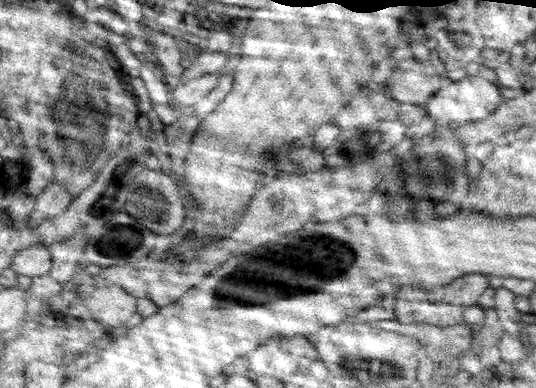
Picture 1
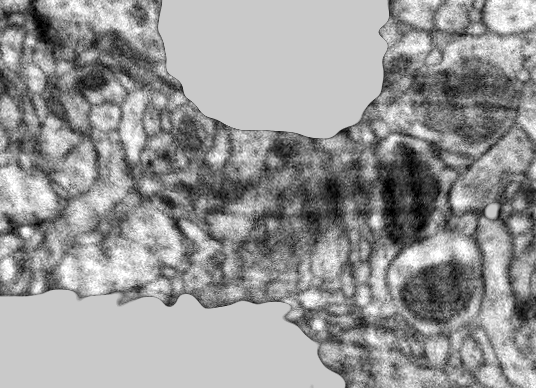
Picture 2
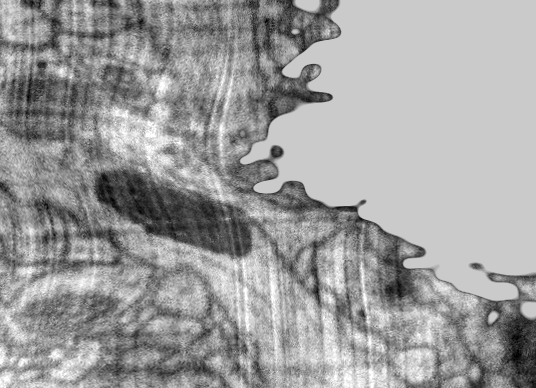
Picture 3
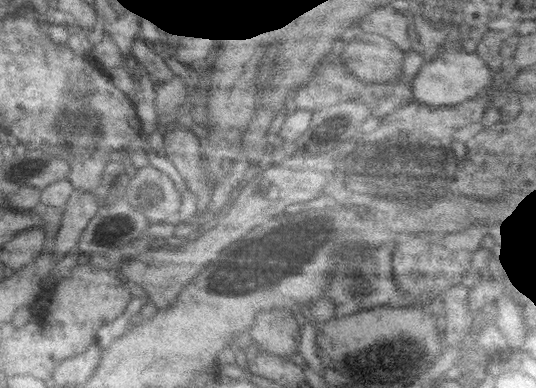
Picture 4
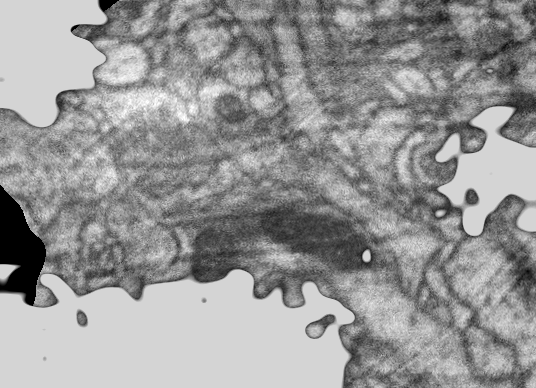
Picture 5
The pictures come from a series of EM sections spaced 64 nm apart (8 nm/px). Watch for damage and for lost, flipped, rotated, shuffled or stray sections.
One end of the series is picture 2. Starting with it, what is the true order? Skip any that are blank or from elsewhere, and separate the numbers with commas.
2, 5, 4, 3, 1

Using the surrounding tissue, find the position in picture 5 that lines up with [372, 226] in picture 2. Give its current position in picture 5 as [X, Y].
[261, 262]

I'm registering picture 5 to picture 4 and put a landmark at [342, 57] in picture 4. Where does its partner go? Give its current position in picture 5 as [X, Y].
[227, 40]

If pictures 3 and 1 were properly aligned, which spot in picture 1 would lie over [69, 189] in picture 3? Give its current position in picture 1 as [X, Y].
[386, 264]

